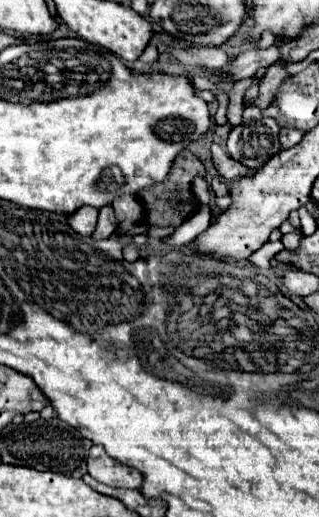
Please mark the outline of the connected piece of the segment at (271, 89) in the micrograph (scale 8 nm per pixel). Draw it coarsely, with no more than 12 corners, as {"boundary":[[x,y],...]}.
{"boundary":[[283,62],[269,66],[251,106],[269,108],[289,74]]}

